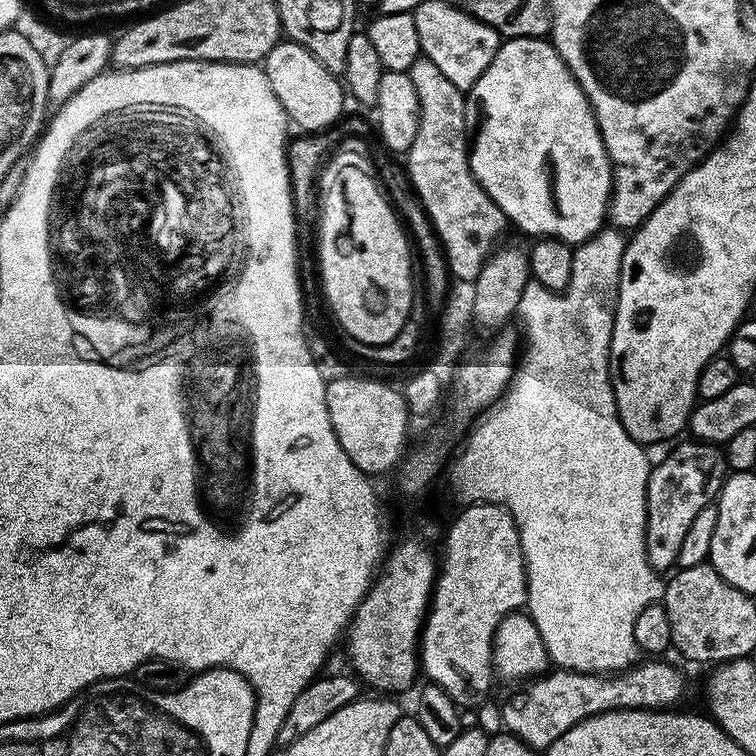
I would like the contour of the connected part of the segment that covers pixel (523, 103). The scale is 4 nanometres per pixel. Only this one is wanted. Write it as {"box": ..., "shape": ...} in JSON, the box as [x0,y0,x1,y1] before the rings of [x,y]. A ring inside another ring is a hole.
{"box":[468,36,614,246],"shape":[[[535,36],[505,39],[501,43],[500,49],[494,54],[490,66],[486,66],[482,78],[478,78],[476,85],[470,89],[470,96],[471,99],[472,96],[476,99],[476,108],[480,111],[480,125],[476,128],[476,136],[474,132],[471,137],[468,161],[472,167],[474,178],[482,186],[482,190],[486,190],[486,194],[490,194],[490,198],[496,203],[498,210],[502,210],[505,221],[511,227],[513,224],[514,227],[521,228],[526,235],[532,236],[531,238],[551,238],[573,246],[586,242],[595,232],[599,232],[601,228],[605,227],[608,200],[612,197],[612,169],[614,165],[608,158],[608,151],[602,142],[600,127],[592,112],[590,102],[586,98],[582,86],[578,86],[574,74],[570,74],[566,62],[562,62],[556,47],[547,39]]]}

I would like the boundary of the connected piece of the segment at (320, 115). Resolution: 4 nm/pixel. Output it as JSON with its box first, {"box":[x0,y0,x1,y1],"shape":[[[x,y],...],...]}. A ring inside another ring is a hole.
{"box":[262,42,346,133],"shape":[[[291,42],[276,44],[274,50],[264,57],[262,67],[289,121],[305,133],[323,132],[345,115],[346,92],[341,81],[302,45]]]}

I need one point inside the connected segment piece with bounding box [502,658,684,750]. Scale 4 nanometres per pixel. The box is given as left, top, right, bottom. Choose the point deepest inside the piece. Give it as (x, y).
(553, 702)

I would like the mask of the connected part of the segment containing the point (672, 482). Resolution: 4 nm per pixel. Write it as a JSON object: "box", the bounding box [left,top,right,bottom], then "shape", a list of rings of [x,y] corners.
{"box":[644,438,729,574],"shape":[[[695,438],[678,445],[657,468],[655,465],[649,471],[644,533],[646,558],[655,572],[664,574],[676,568],[678,549],[686,539],[694,517],[719,496],[729,472],[725,453],[717,445],[701,444]]]}

